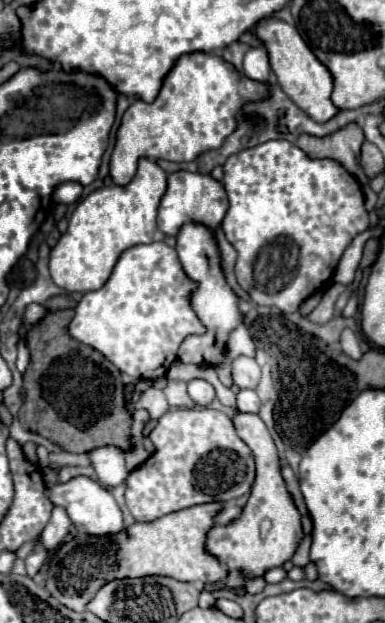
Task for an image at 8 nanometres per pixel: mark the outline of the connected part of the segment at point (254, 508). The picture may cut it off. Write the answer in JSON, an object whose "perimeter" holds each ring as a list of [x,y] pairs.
{"perimeter":[[[237,413],[233,417],[233,425],[237,429],[237,435],[249,445],[253,451],[253,457],[257,461],[257,477],[251,489],[251,495],[239,513],[237,519],[233,519],[229,525],[213,525],[207,533],[205,549],[213,557],[217,557],[227,567],[227,579],[225,585],[233,589],[245,587],[245,579],[263,577],[265,571],[273,567],[281,567],[285,561],[289,561],[299,547],[299,541],[303,539],[301,529],[301,513],[297,511],[293,497],[289,495],[285,481],[281,477],[281,465],[277,447],[273,443],[273,437],[269,435],[269,429],[261,421],[259,415],[251,413]]]}

